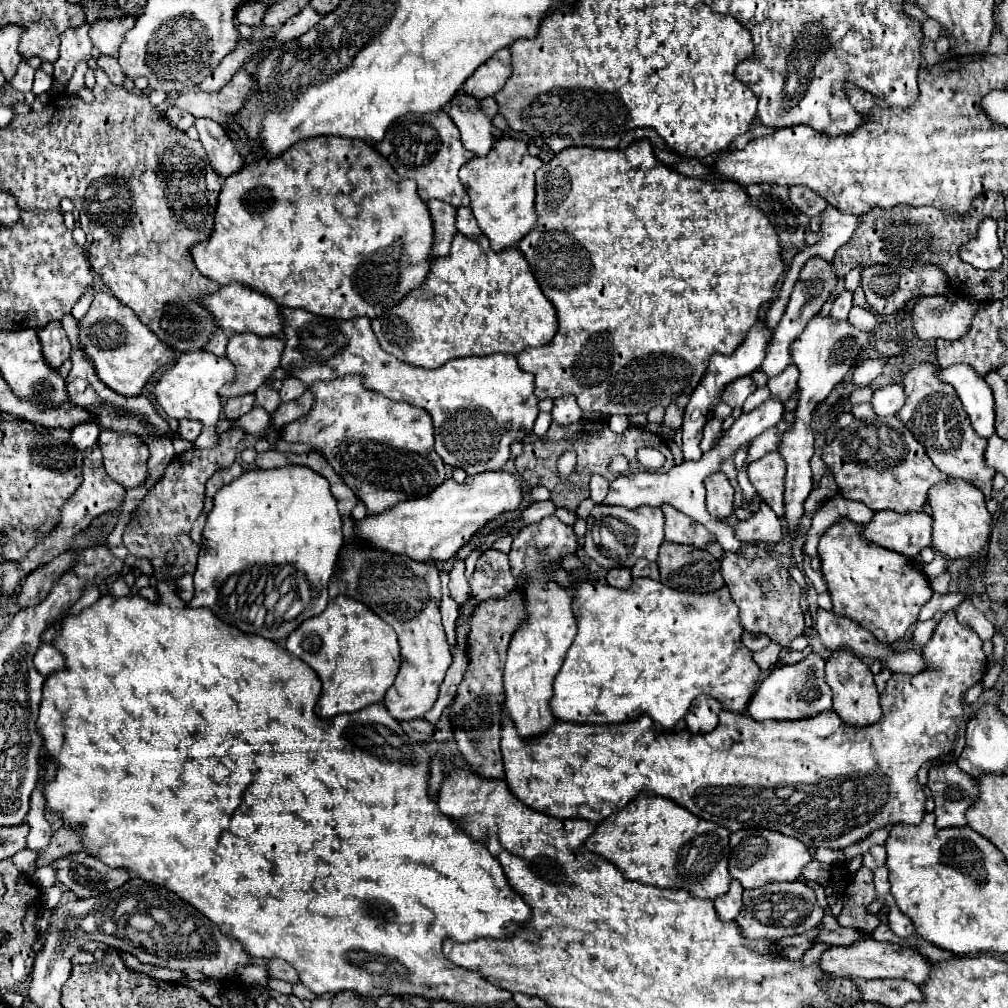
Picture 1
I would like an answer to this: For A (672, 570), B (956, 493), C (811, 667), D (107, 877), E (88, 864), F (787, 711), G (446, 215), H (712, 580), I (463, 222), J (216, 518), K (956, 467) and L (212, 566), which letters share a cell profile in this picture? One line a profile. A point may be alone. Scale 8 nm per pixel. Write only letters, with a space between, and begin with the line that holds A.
A H
B
C F
D E
G
I
J L
K

